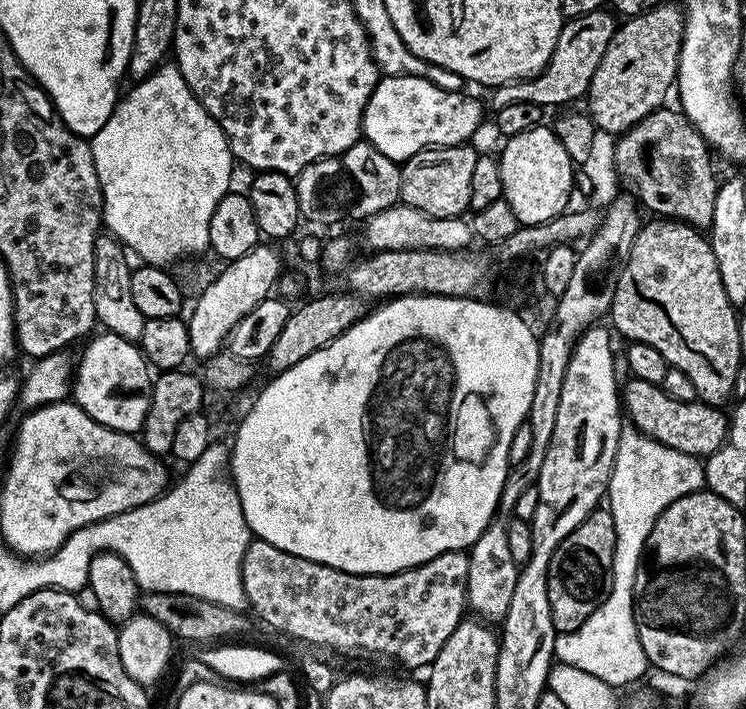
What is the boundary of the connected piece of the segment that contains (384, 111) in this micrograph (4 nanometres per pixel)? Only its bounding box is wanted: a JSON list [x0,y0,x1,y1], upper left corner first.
[363,75,484,162]

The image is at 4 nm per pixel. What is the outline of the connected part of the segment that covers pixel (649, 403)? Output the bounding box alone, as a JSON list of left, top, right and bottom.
[622,378,728,458]

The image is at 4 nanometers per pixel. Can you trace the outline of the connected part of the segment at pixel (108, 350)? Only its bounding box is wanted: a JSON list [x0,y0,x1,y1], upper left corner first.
[71,330,154,434]

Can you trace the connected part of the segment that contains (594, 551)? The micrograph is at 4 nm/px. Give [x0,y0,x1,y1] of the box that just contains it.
[548,506,615,633]

